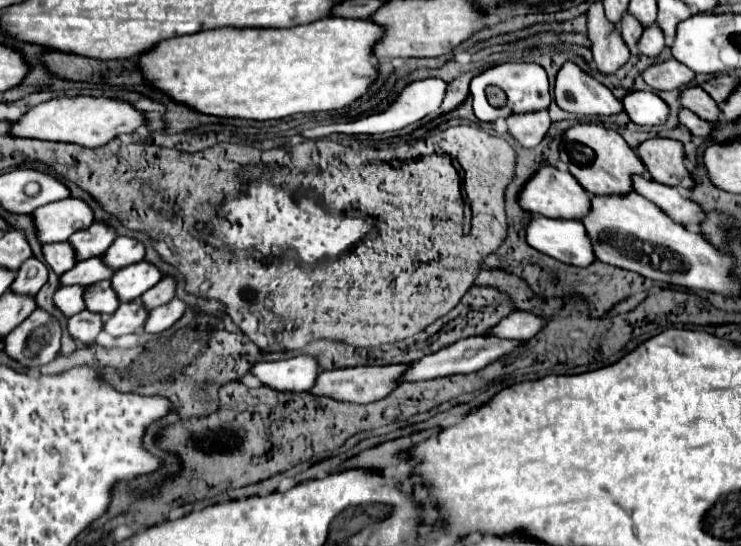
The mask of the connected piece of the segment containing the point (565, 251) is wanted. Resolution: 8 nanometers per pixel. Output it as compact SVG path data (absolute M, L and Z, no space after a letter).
M533 217L525 229L525 241L529 247L563 263L587 267L595 261L585 227L577 219Z

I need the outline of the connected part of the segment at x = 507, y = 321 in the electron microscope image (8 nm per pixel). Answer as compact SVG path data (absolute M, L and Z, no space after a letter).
M509 313L505 319L501 319L495 327L487 329L483 335L487 337L499 337L499 339L517 339L517 341L529 341L537 329L541 329L541 319L533 313Z

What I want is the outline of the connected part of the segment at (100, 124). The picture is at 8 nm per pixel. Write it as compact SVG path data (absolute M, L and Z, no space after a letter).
M61 97L29 109L25 115L21 115L21 119L13 123L13 129L9 129L9 133L21 139L75 143L93 149L105 145L117 135L133 133L139 129L145 129L143 113L129 103L107 97Z

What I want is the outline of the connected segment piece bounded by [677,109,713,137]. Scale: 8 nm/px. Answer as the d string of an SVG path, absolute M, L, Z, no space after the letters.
M679 109L677 117L679 117L679 123L683 127L687 127L689 133L695 135L695 137L707 137L711 133L711 129L713 129L713 123L701 121L695 113L689 113L689 109Z

